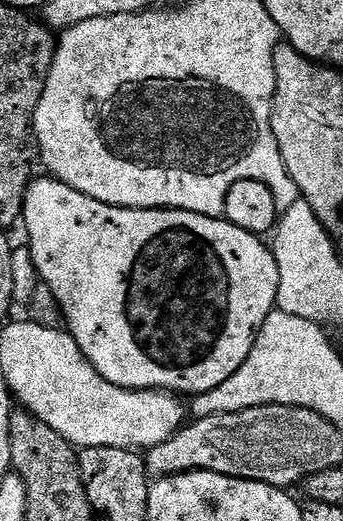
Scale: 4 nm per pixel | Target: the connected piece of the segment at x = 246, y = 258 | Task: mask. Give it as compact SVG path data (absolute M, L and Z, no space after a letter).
M51 177L33 178L28 184L28 192L26 193L26 201L24 202L24 217L22 227L28 230L27 246L32 248L32 260L36 266L37 276L45 283L50 285L50 289L54 289L54 297L58 297L58 301L64 310L64 321L66 330L69 335L74 337L74 341L82 349L82 353L90 361L90 365L94 365L94 369L106 381L110 381L114 385L124 387L128 391L166 391L175 393L180 397L195 397L206 393L210 389L214 389L218 385L222 385L222 381L226 381L226 377L230 377L242 365L242 361L246 361L246 357L250 353L250 349L256 340L256 334L262 329L262 325L266 321L268 314L276 307L276 294L278 293L278 265L276 258L272 256L271 246L261 236L252 235L246 229L242 229L238 225L228 222L227 219L221 217L206 217L198 213L190 213L189 211L174 211L163 207L115 207L114 205L106 205L102 201L98 201L94 197L90 197L86 193L78 193L78 189L74 189L70 185L66 185L61 179L53 179Z

